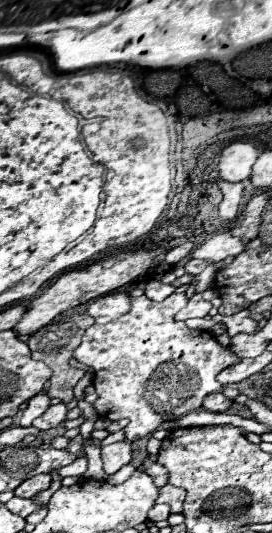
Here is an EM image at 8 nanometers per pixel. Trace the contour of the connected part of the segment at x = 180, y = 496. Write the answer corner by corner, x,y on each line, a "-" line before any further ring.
171,484
161,488
161,494
157,498
157,502
165,502
171,506
171,512
183,512
183,500
185,500
185,492
183,488
175,488

